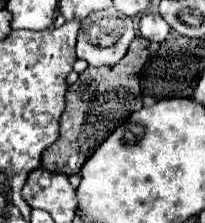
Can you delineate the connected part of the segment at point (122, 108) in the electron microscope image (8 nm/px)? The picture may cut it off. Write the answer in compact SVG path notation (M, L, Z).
M138 36L128 54L116 66L92 68L88 66L78 82L74 82L66 92L66 110L60 118L60 138L48 146L42 154L42 168L60 174L78 174L82 164L96 152L96 148L118 128L122 126L132 112L142 108L142 92L138 74L146 60L150 58L150 42Z

